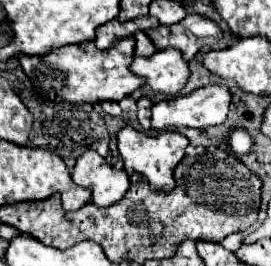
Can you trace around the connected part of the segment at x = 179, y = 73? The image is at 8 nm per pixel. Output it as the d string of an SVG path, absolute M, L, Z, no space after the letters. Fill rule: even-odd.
M162 49L152 57L134 59L130 71L142 77L152 91L168 95L178 93L190 77L188 63L184 63L178 49Z

